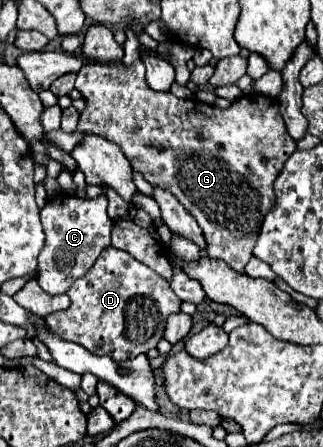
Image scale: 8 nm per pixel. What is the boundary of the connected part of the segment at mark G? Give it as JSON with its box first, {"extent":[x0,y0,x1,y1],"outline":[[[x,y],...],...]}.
{"extent":[46,59,296,273],"outline":[[[142,59],[134,61],[132,65],[124,65],[124,63],[88,63],[84,65],[84,69],[80,69],[80,73],[76,75],[76,85],[74,89],[78,89],[86,101],[86,107],[80,111],[80,119],[78,119],[78,127],[74,133],[64,133],[62,129],[58,131],[50,131],[46,133],[48,141],[50,143],[56,143],[58,149],[64,149],[66,153],[70,153],[76,145],[80,145],[82,137],[84,135],[98,135],[98,137],[104,137],[112,143],[116,143],[128,157],[128,161],[132,163],[132,167],[152,185],[152,187],[160,187],[160,189],[166,189],[170,191],[184,207],[186,211],[198,221],[200,229],[204,231],[204,237],[206,237],[206,243],[208,243],[208,257],[218,257],[222,261],[226,261],[234,271],[238,273],[244,273],[244,265],[250,261],[252,257],[252,245],[256,243],[256,233],[260,231],[260,225],[262,225],[262,219],[266,217],[268,209],[272,209],[272,181],[276,179],[276,173],[280,173],[280,169],[284,167],[284,161],[296,151],[296,141],[288,135],[286,131],[286,125],[284,125],[284,119],[280,115],[280,103],[276,99],[270,99],[270,97],[264,97],[264,95],[244,95],[240,97],[238,101],[234,101],[228,109],[216,109],[216,107],[208,107],[200,101],[184,101],[184,99],[178,99],[174,97],[172,93],[156,93],[152,89],[148,89],[146,81],[144,81],[144,63]]]}

